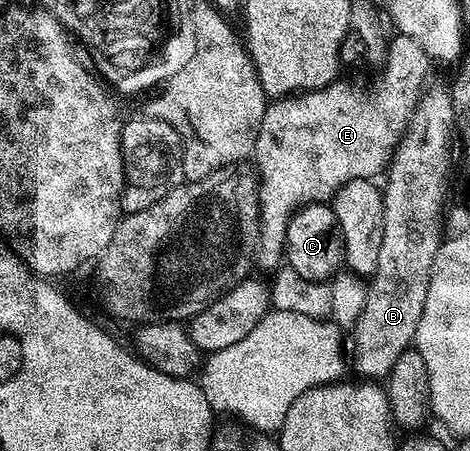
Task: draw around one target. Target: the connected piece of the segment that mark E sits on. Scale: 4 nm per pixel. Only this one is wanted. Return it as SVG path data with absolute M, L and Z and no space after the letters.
M395 34L394 44L389 44L384 59L386 76L371 91L357 91L350 83L335 81L318 91L293 95L289 99L276 99L267 106L260 133L256 137L253 162L261 176L258 197L262 201L262 242L261 246L270 251L281 252L286 245L288 221L302 207L310 203L326 203L333 200L345 183L354 179L373 180L389 168L406 125L414 108L424 93L422 82L430 71L432 60L423 47L412 37Z

